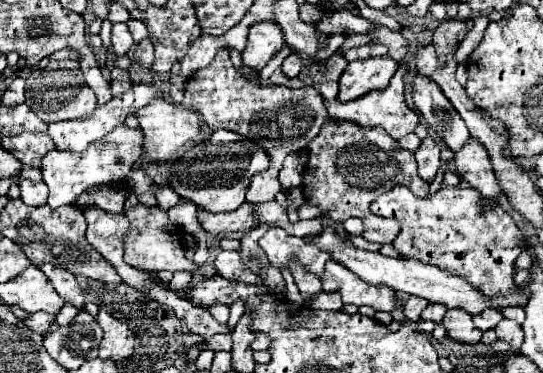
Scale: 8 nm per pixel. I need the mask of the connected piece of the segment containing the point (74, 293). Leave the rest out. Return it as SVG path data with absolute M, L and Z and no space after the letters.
M43 264L39 268L53 282L55 290L59 292L59 296L65 302L69 302L69 304L73 304L77 308L83 308L83 304L85 304L83 302L83 292L81 292L81 288L79 288L79 284L77 284L77 280L75 280L75 276L71 272L63 270L59 266L51 266L51 264Z

